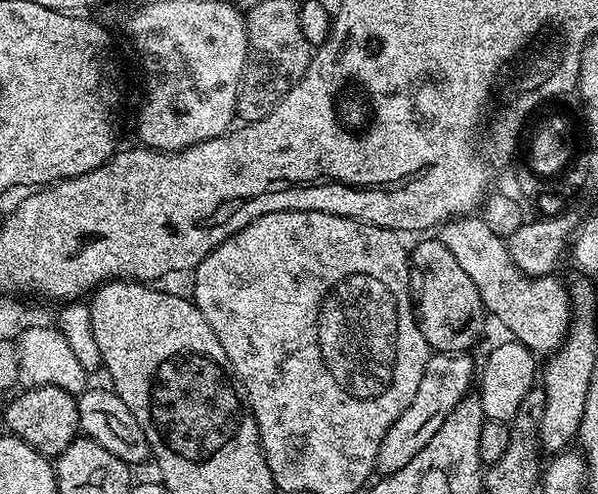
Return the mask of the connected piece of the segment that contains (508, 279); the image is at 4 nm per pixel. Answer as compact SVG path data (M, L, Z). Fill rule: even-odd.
M479 215L457 216L441 224L438 239L454 254L458 266L466 270L470 282L478 286L487 315L497 316L511 339L537 354L551 354L560 347L570 323L570 292L566 284L556 280L555 275L527 276L520 272L510 258L505 237L494 234Z

